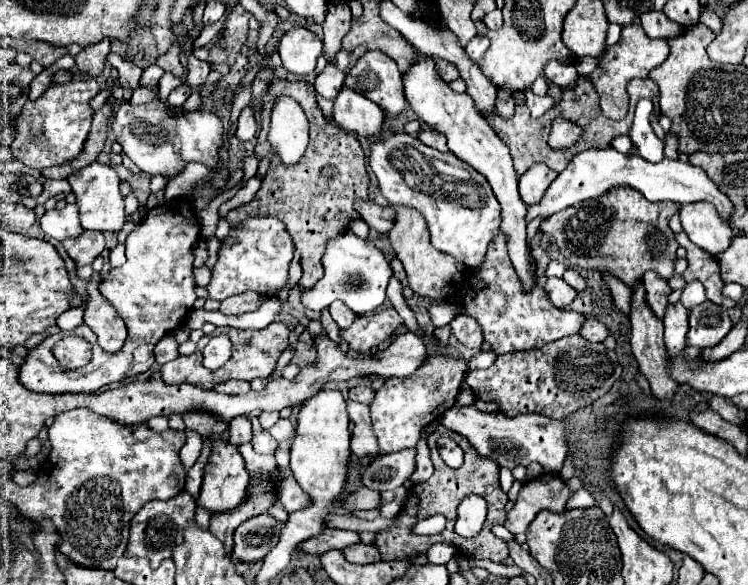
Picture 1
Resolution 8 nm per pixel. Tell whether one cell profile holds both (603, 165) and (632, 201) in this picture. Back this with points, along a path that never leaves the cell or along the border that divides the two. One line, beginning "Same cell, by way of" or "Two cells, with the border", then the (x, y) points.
Two cells, with the border (582, 202), (600, 198), (613, 188), (631, 187), (641, 192), (651, 202), (671, 201), (672, 203)

